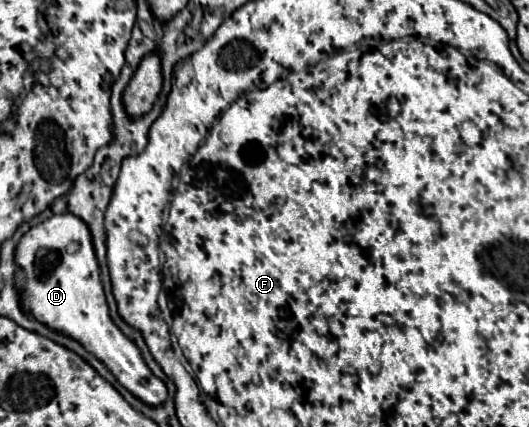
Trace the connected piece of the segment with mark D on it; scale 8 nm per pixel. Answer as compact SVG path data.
M56 214L30 228L16 248L16 262L26 272L26 284L20 286L22 308L26 312L50 328L78 340L108 366L126 390L130 390L144 404L158 406L166 400L166 384L152 374L138 346L122 334L108 314L90 226L86 226L82 218L74 214Z

